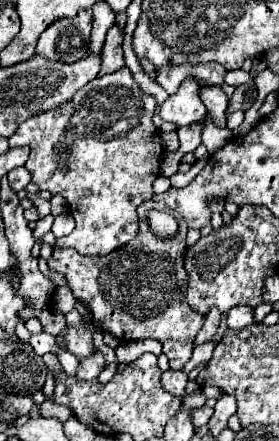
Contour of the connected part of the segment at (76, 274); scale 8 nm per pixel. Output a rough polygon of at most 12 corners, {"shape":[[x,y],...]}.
{"shape":[[187,224],[141,234],[107,256],[55,248],[97,330],[155,338],[183,370],[203,316],[185,300]]}

